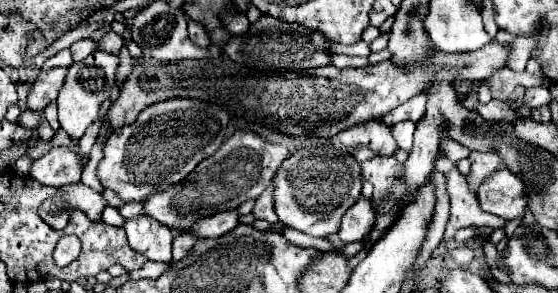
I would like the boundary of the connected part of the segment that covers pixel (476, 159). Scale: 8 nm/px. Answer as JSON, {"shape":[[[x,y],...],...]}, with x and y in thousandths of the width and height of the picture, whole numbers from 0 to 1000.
{"shape":[[[844,519],[841,546],[844,546],[844,594],[837,601],[837,621],[844,648],[855,655],[862,621],[898,573],[898,539],[891,532],[891,519]]]}

